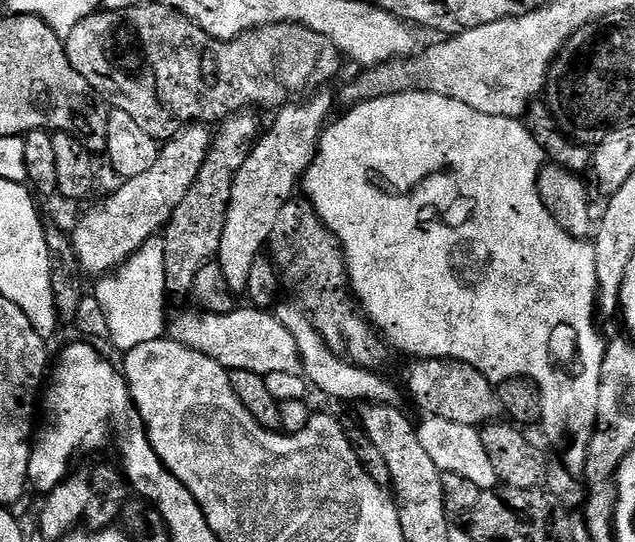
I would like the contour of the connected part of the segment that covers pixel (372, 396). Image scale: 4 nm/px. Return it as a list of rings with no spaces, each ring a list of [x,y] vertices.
[[[290,305],[291,307],[281,306],[277,307],[276,316],[282,321],[284,328],[288,328],[288,332],[292,332],[292,336],[296,340],[296,348],[300,348],[302,369],[313,389],[315,386],[316,389],[323,390],[330,398],[347,398],[350,402],[364,397],[365,394],[365,401],[370,404],[390,404],[395,401],[392,387],[374,386],[373,377],[375,375],[373,373],[364,373],[361,366],[355,366],[349,361],[343,360],[339,355],[333,354],[326,347],[326,342],[318,335],[317,330],[310,325],[309,319],[302,313],[301,309],[295,308],[293,305]]]

